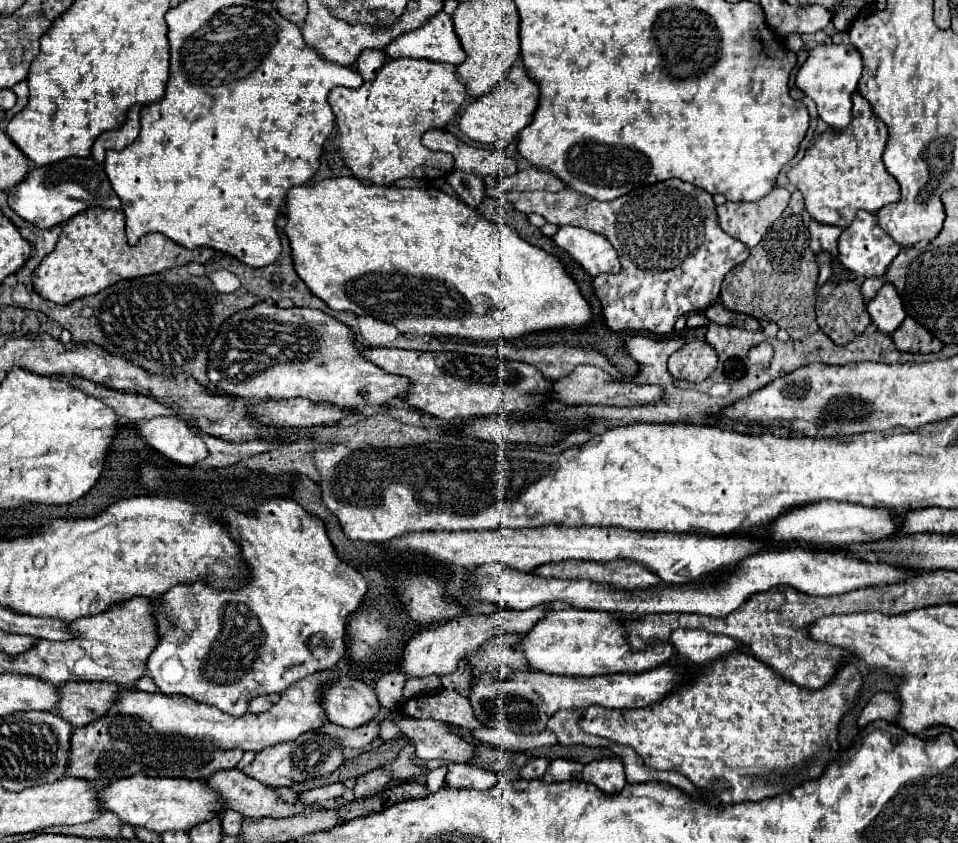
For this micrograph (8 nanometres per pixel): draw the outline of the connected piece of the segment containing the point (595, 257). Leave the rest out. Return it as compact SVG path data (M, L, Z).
M562 226L554 234L554 242L560 248L564 248L592 276L598 276L604 272L618 274L622 270L618 262L618 252L600 234L594 234L576 226Z

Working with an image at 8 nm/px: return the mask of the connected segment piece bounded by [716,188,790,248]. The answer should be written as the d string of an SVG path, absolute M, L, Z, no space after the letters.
M774 188L758 202L726 202L716 208L720 228L752 248L784 212L788 200L790 192L786 188Z

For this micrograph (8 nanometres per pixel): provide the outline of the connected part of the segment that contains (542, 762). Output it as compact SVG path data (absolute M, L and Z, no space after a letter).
M530 758L522 768L520 768L520 778L530 780L530 778L540 778L548 768L548 759Z

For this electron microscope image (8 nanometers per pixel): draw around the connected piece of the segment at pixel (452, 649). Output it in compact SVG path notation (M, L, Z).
M534 606L528 610L502 610L496 614L472 614L472 616L460 616L454 620L448 620L446 624L440 624L436 628L430 628L414 636L402 654L402 662L394 670L402 670L408 676L450 674L458 668L460 660L464 660L468 654L478 652L486 642L490 642L490 638L496 638L500 634L518 636L522 632L528 632L542 616L544 616L542 606Z

